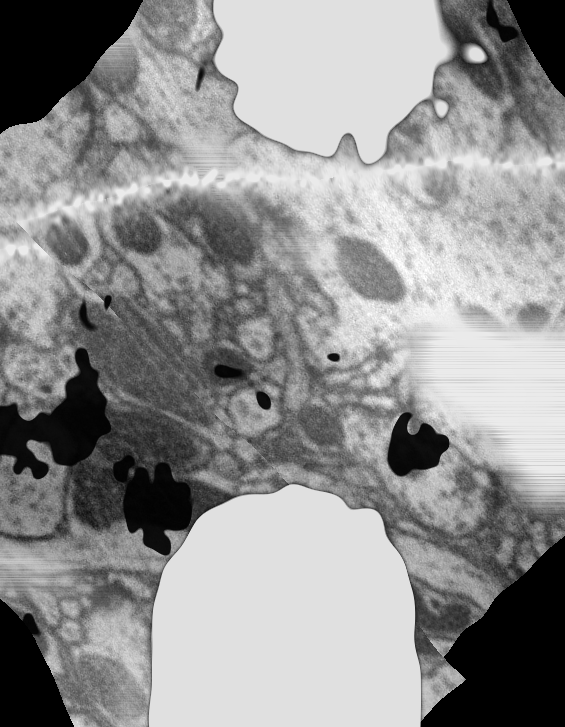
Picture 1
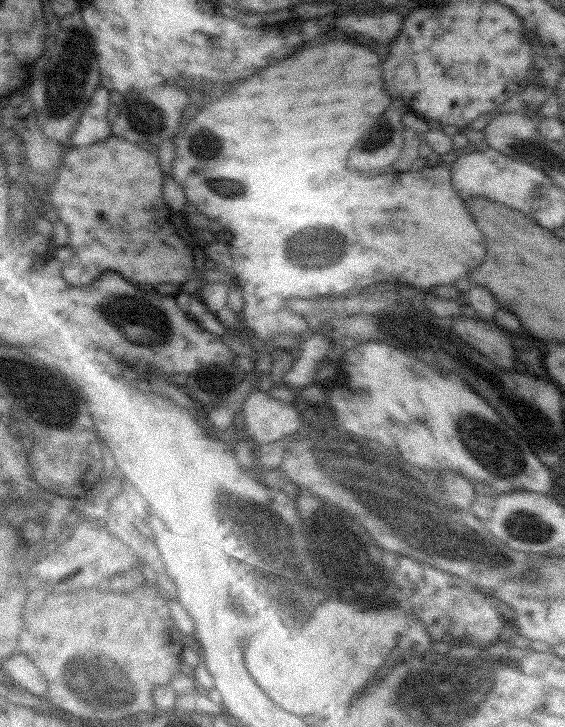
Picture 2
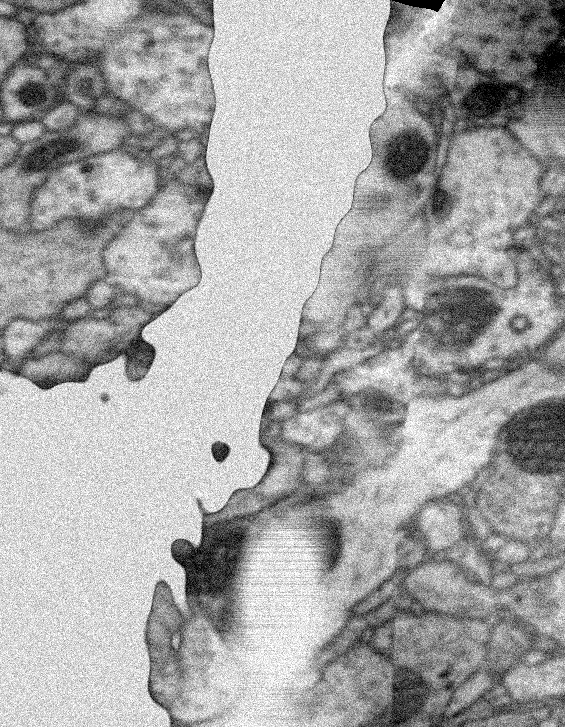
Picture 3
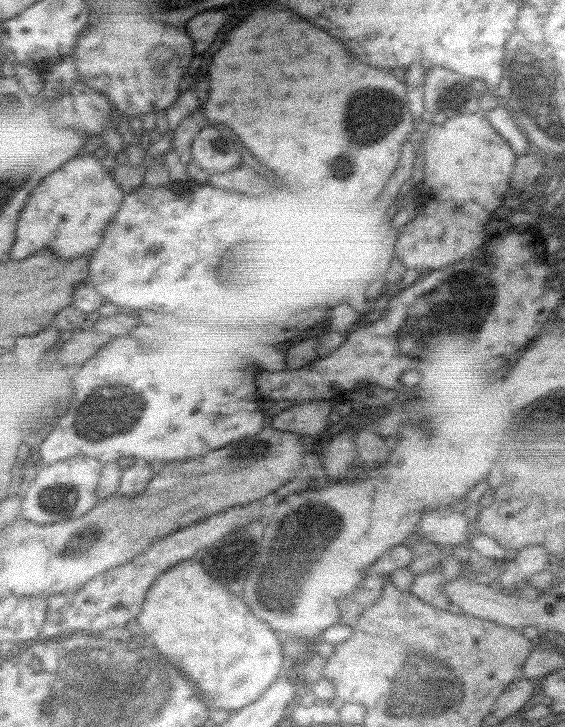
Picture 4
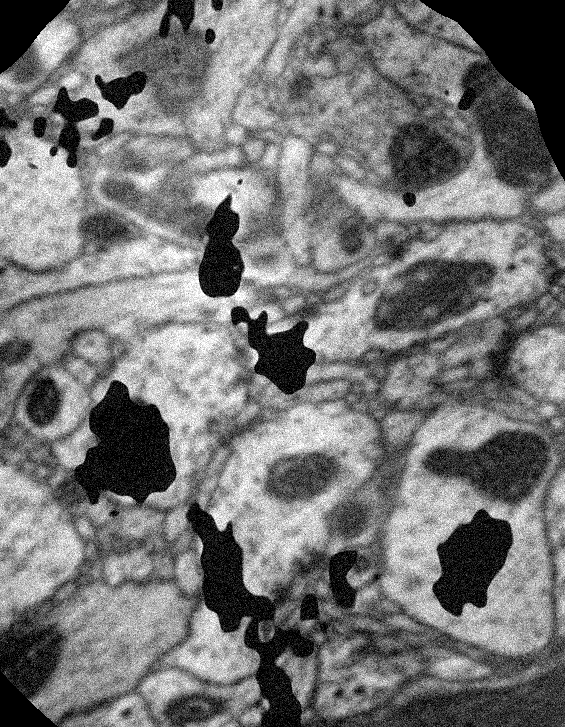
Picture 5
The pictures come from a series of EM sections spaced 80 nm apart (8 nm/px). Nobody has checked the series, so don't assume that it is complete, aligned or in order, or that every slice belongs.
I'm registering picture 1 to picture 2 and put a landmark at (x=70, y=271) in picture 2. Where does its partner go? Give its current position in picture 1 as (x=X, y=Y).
(x=473, y=485)

